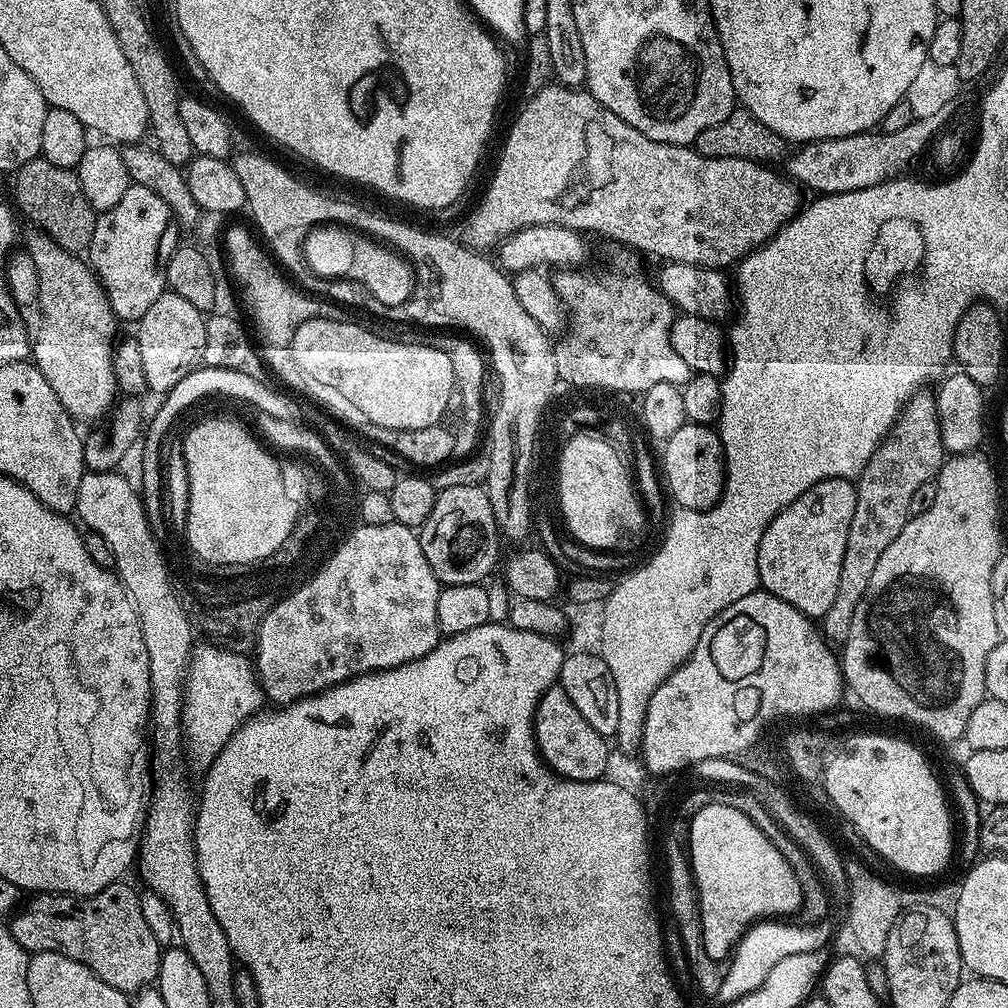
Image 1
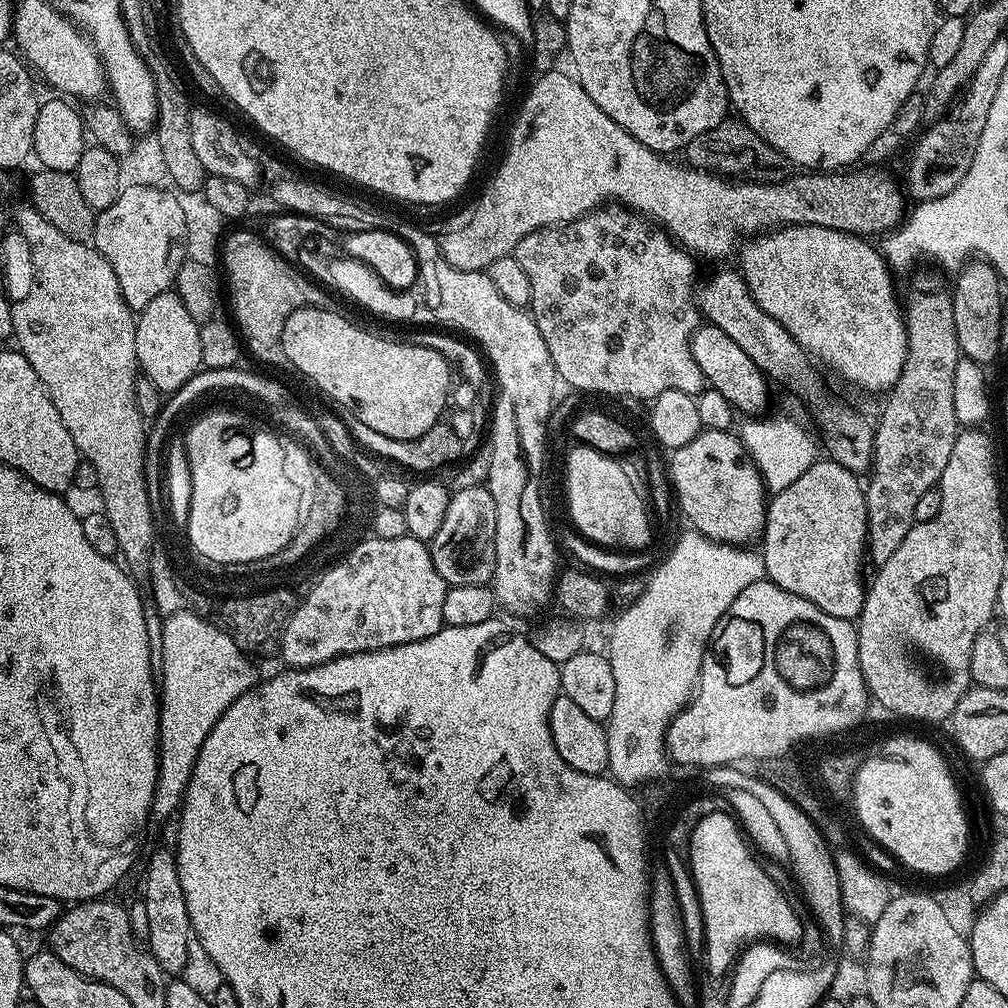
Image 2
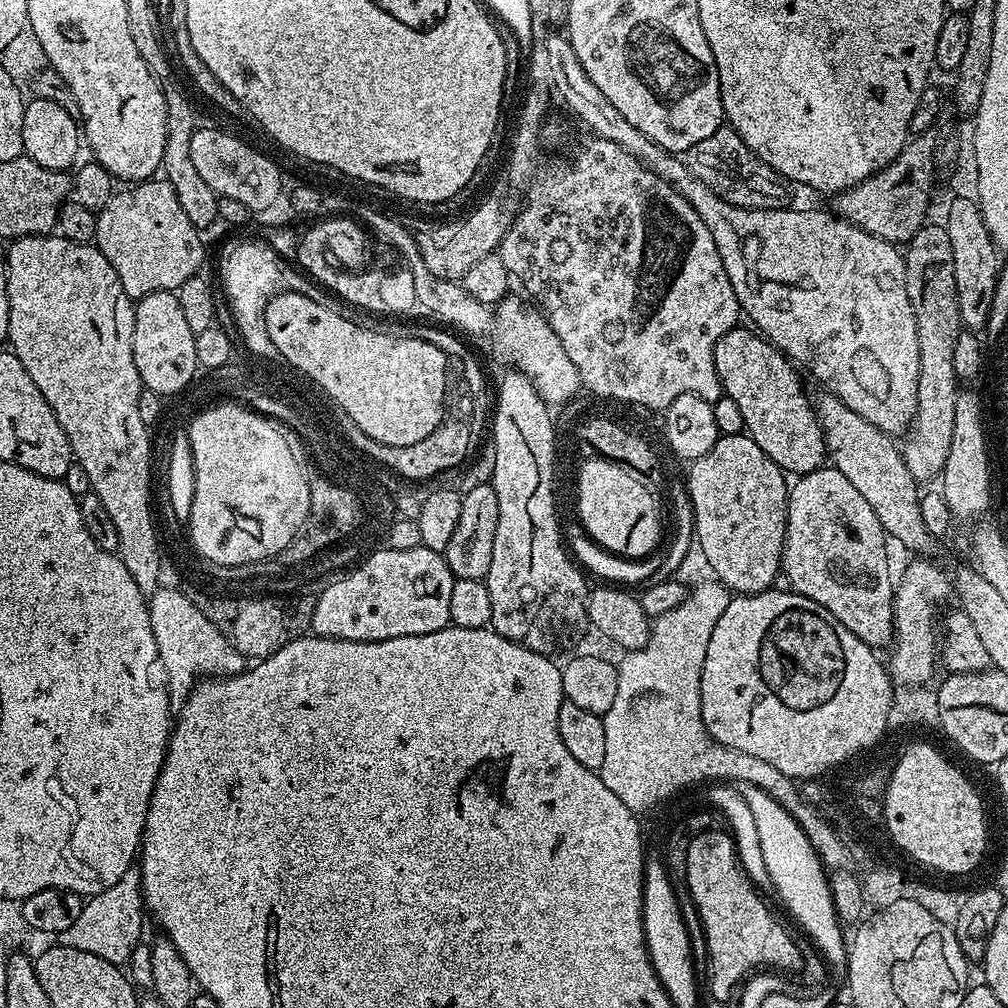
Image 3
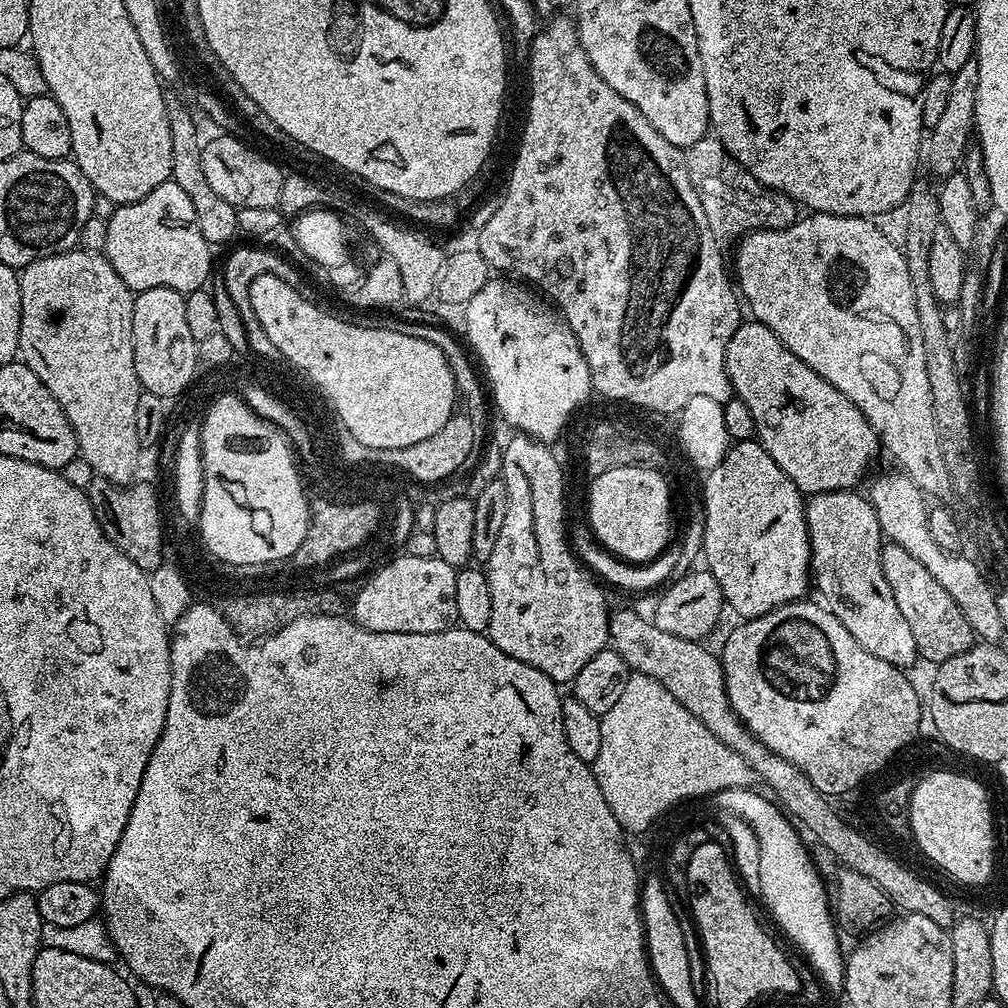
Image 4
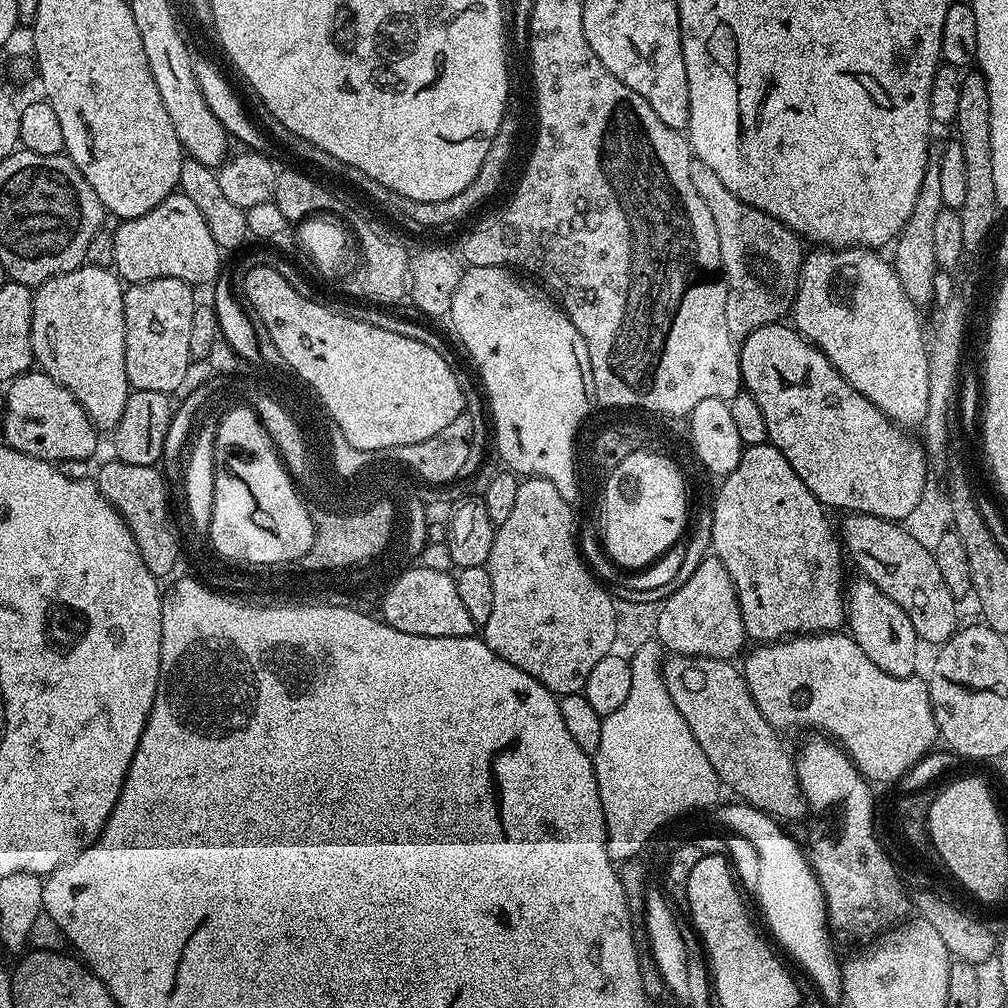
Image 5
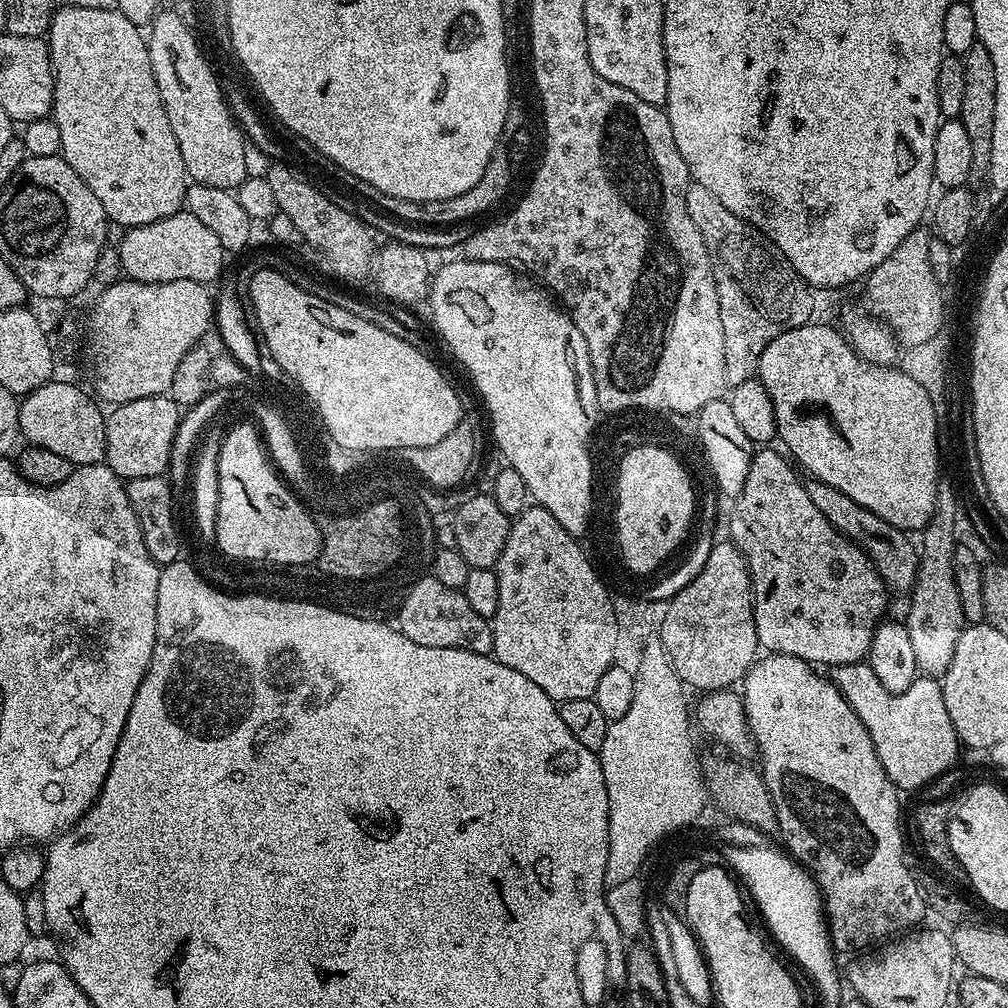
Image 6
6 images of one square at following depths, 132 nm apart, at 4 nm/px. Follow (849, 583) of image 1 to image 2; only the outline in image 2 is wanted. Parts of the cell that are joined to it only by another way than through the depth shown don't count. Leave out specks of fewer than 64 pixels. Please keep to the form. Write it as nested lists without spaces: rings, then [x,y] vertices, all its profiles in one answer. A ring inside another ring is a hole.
[[[928,276],[920,284],[921,292],[916,292],[906,300],[906,327],[908,330],[908,353],[902,366],[898,382],[887,393],[888,401],[880,412],[880,421],[875,421],[872,438],[872,466],[866,476],[864,497],[866,498],[866,518],[868,519],[868,543],[866,556],[873,565],[887,562],[890,554],[898,550],[898,545],[906,534],[910,534],[914,523],[914,505],[918,497],[939,485],[942,470],[954,450],[958,425],[954,414],[954,366],[962,359],[958,346],[958,330],[954,330],[954,306],[951,291],[936,288],[936,280]]]

